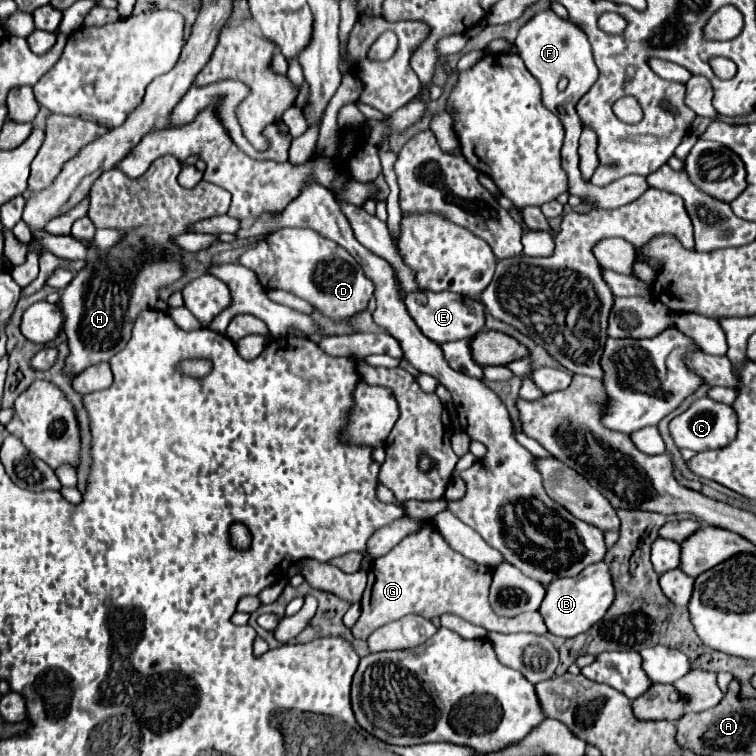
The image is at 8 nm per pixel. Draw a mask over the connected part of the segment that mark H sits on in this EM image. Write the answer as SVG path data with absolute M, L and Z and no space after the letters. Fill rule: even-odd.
M160 156L152 162L148 172L136 180L130 180L124 172L114 168L94 182L88 208L90 220L96 228L118 228L126 230L128 236L102 258L90 258L88 266L62 290L60 302L70 346L70 356L64 364L66 374L80 374L88 366L108 362L118 354L128 344L140 310L154 308L158 288L182 276L180 254L170 238L184 234L186 226L192 222L228 212L230 194L224 188L202 180L188 190L178 184L178 174L180 160ZM108 204L112 204L112 208L108 208Z

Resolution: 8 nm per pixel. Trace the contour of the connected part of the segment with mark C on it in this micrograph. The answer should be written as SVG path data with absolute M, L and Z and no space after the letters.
M698 398L690 404L688 410L672 418L668 424L668 432L678 448L690 448L694 452L714 450L730 444L736 436L736 412L732 412L732 406L710 400L710 398Z

